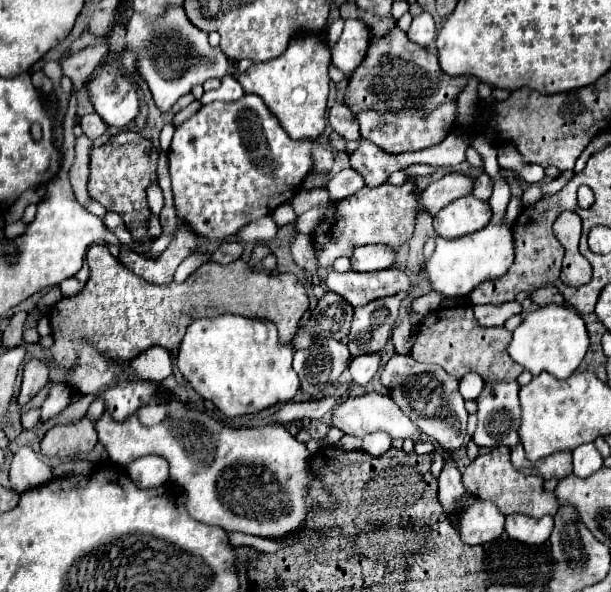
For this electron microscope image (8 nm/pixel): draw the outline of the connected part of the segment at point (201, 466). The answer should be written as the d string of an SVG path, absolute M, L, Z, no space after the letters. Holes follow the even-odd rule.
M161 398L161 402L153 402L153 406L143 406L129 422L113 422L109 414L103 414L95 422L95 430L99 434L99 442L109 452L109 458L121 466L129 462L157 454L169 462L171 482L181 486L187 494L185 510L191 518L221 526L227 532L245 532L261 538L281 538L299 530L305 524L307 514L313 508L331 508L333 500L327 496L321 482L317 482L309 472L309 458L305 444L295 440L283 426L267 424L261 428L229 428L221 422L209 418L207 414L197 412L189 404L181 406L177 398ZM161 406L165 406L167 414L161 420Z

